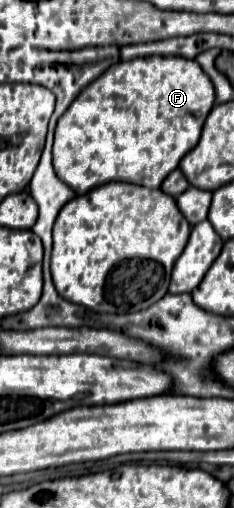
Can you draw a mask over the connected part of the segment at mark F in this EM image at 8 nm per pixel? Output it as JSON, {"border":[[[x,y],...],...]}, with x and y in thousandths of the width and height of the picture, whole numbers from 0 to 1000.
{"border":[[[624,110],[547,122],[513,118],[504,126],[479,126],[462,142],[376,165],[376,173],[359,173],[359,181],[325,189],[299,213],[256,228],[222,291],[239,343],[325,382],[368,382],[376,374],[479,354],[684,370],[692,354],[761,331],[761,319],[786,311],[786,303],[846,283],[863,244],[906,209],[915,169],[838,118],[744,110]]]}

